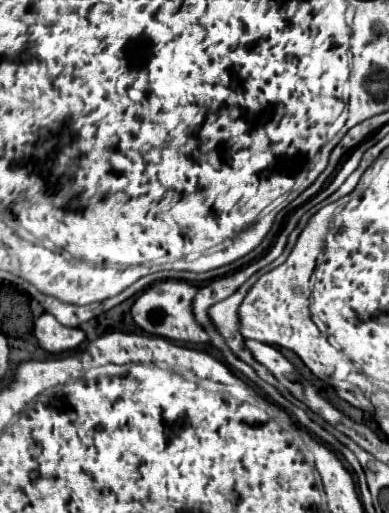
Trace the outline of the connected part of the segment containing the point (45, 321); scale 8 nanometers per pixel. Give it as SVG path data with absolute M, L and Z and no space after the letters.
M44 313L36 319L34 333L36 333L36 339L38 339L40 347L46 349L48 353L54 353L54 355L78 349L82 345L82 341L86 339L82 329L64 327L50 313Z

